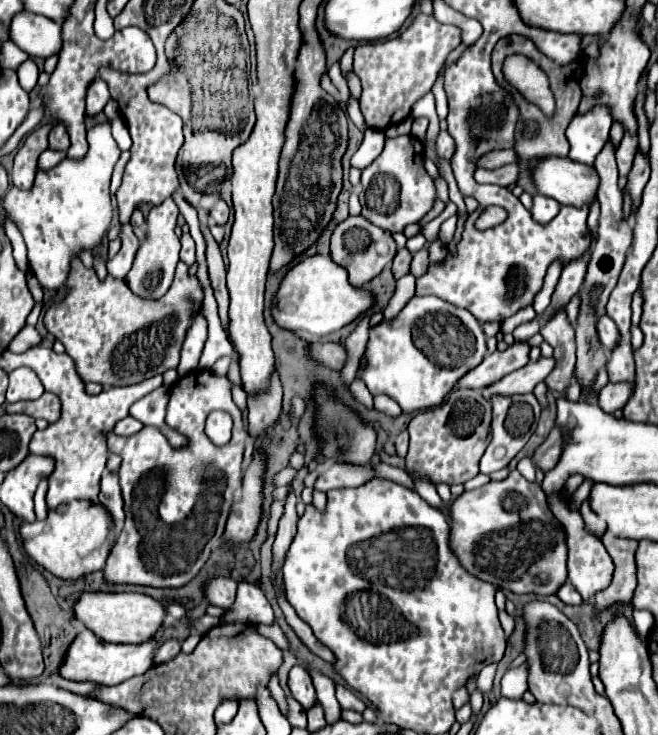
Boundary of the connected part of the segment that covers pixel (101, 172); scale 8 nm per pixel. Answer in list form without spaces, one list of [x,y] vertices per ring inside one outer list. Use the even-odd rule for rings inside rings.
[[[101,123],[89,129],[87,141],[89,151],[85,157],[65,157],[49,171],[39,169],[31,189],[21,191],[11,187],[3,201],[5,215],[11,217],[23,233],[29,267],[43,289],[63,289],[67,285],[73,259],[77,259],[81,251],[95,251],[107,237],[113,221],[115,209],[111,203],[109,183],[121,149],[111,135],[111,123]]]

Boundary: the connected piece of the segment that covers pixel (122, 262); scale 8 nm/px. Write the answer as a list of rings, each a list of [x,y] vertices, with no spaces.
[[[129,223],[123,227],[119,237],[123,241],[121,251],[113,259],[107,261],[107,271],[115,279],[125,279],[127,273],[131,271],[131,267],[133,267],[133,261],[135,261],[135,255],[137,255],[137,249],[139,249],[141,243],[139,243],[139,239],[133,233],[133,227]]]

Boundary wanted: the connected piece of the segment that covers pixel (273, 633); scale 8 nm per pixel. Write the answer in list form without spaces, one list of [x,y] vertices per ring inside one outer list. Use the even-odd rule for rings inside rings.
[[[275,621],[275,623],[271,623],[271,625],[259,625],[257,629],[259,629],[259,633],[261,633],[261,635],[265,635],[265,637],[273,639],[273,641],[277,643],[277,647],[279,647],[279,649],[283,649],[283,651],[291,651],[291,643],[289,643],[287,635],[283,633],[283,629],[277,625],[277,621]]]

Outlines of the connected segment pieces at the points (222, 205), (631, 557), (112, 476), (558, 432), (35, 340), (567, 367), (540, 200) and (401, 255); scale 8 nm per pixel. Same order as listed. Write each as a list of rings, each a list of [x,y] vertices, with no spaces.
[[[217,201],[213,207],[211,207],[211,219],[217,223],[217,225],[225,225],[227,219],[229,219],[229,207],[225,201]]]
[[[605,531],[601,541],[603,541],[607,553],[611,555],[611,559],[615,563],[615,571],[613,571],[613,579],[611,579],[609,587],[595,595],[595,607],[597,609],[609,607],[613,603],[629,603],[633,589],[637,585],[637,579],[635,579],[637,541],[617,537],[611,531]]]
[[[105,473],[101,477],[99,503],[111,513],[111,517],[115,521],[115,529],[121,531],[125,513],[123,513],[123,499],[121,499],[121,487],[119,487],[119,481],[117,481],[117,473]]]
[[[553,427],[553,431],[545,439],[545,443],[535,451],[535,465],[541,467],[543,471],[553,469],[557,465],[557,459],[563,453],[563,445],[565,445],[565,433],[563,433],[563,429]]]
[[[25,327],[25,329],[21,329],[21,333],[11,341],[9,351],[21,353],[21,351],[25,351],[25,349],[31,349],[31,347],[39,345],[41,341],[43,341],[43,337],[37,333],[35,327]]]
[[[565,309],[555,311],[555,315],[551,315],[541,327],[540,334],[555,347],[553,357],[557,357],[557,365],[553,373],[545,379],[545,385],[551,391],[563,393],[569,387],[575,371],[575,327],[569,323]]]
[[[535,195],[533,197],[531,215],[537,223],[549,223],[559,213],[559,209],[561,209],[561,205],[557,201],[553,201],[551,197],[545,197],[545,195]]]
[[[399,249],[395,259],[393,259],[393,275],[395,275],[395,279],[399,279],[401,275],[405,275],[409,271],[409,263],[411,263],[411,253],[407,249]]]

